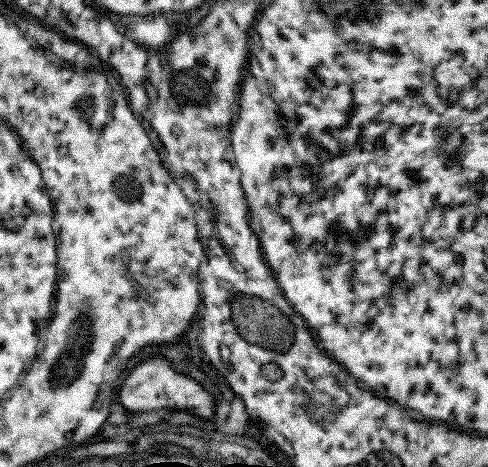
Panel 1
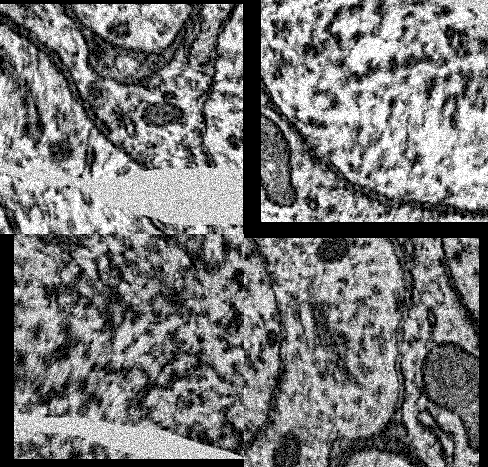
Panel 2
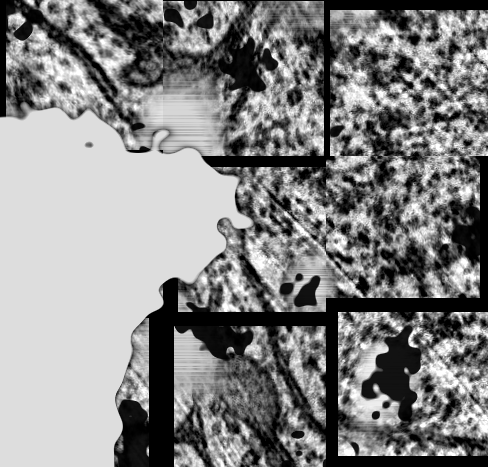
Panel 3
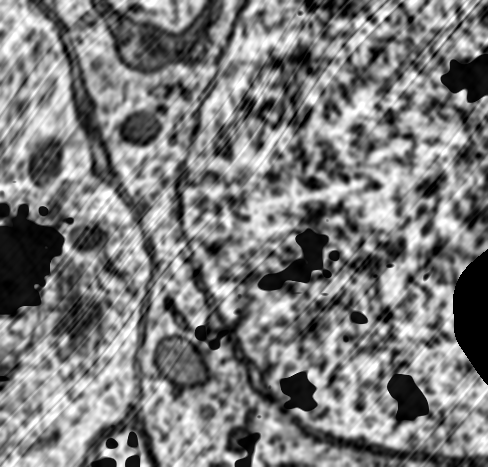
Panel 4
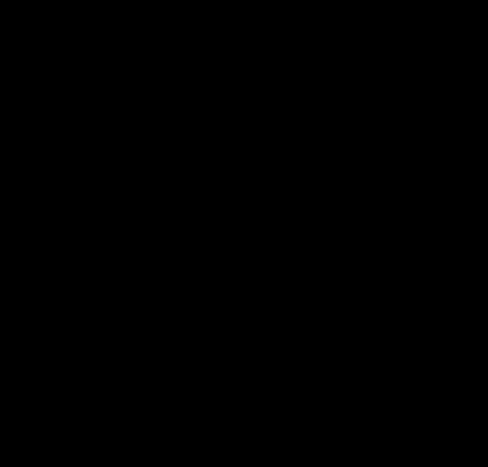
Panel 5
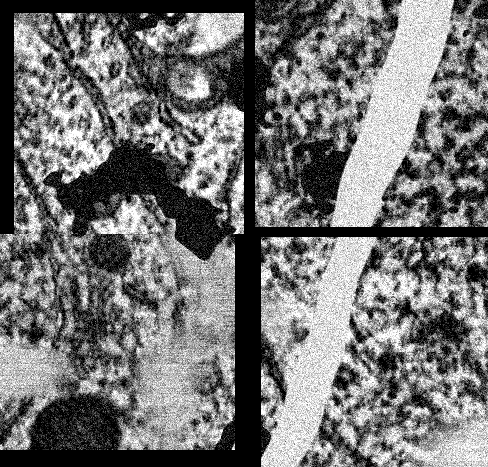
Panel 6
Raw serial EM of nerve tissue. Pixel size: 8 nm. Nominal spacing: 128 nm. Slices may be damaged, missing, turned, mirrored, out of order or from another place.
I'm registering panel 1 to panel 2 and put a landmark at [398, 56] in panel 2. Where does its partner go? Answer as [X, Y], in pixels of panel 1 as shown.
[410, 270]

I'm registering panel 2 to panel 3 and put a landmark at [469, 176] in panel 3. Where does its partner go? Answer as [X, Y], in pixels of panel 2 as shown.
[231, 380]

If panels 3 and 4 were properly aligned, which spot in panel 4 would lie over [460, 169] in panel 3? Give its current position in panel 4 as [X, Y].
[453, 178]

